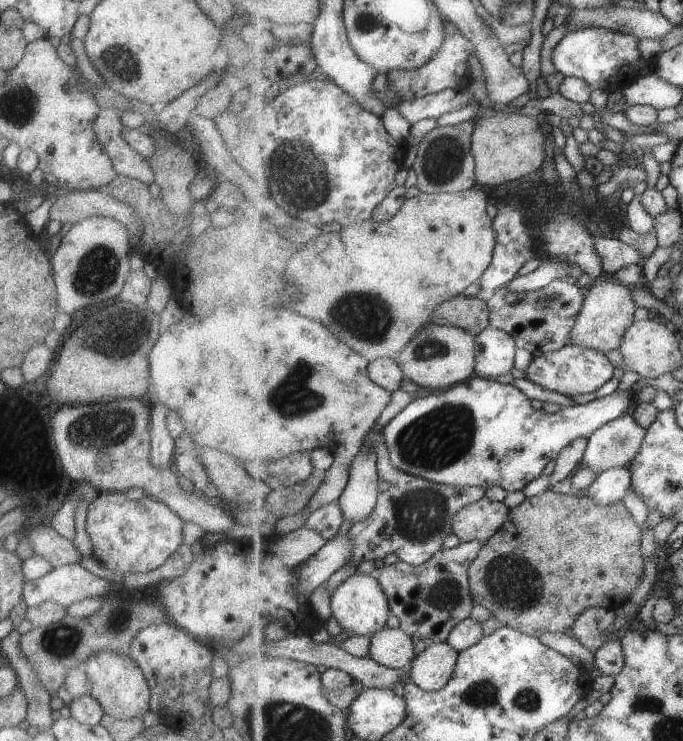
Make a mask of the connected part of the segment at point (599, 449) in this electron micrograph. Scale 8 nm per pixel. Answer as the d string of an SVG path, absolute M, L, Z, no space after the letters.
M627 414L613 420L599 428L590 438L586 456L583 458L581 468L594 468L596 472L609 471L616 467L630 467L632 462L642 452L645 438L648 436L649 429L639 423L635 414Z

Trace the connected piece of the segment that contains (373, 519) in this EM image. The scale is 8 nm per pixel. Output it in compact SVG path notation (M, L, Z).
M374 430L368 436L366 443L374 443L379 454L379 499L374 512L365 520L354 523L349 535L353 540L353 553L349 558L348 565L358 565L364 560L386 560L387 556L397 554L402 561L420 566L428 562L437 554L444 550L445 540L454 534L454 521L457 514L469 504L478 502L487 495L486 488L471 486L443 485L424 477L419 477L409 472L404 472L393 465L389 444L386 442L383 432Z

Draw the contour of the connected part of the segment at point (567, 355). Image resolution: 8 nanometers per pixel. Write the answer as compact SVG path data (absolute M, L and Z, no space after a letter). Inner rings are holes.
M570 343L559 351L536 354L525 372L527 373L526 379L548 390L573 397L602 388L614 376L616 367L614 361L610 360L605 352Z

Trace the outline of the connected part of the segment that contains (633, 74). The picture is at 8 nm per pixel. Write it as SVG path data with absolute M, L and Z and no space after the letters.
M586 27L566 34L557 44L552 54L552 61L566 77L578 77L587 80L593 90L612 92L619 87L624 90L628 84L638 82L641 76L640 50L641 38L636 35L607 29L604 27Z

